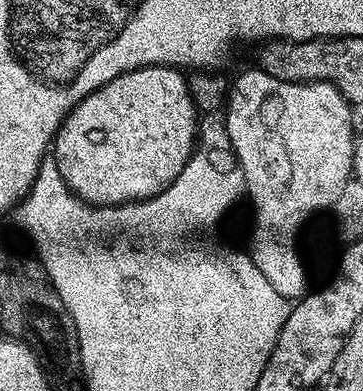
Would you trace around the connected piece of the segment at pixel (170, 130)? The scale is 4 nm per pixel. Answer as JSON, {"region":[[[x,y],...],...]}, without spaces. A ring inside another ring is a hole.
{"region":[[[149,65],[132,69],[104,87],[92,91],[62,120],[52,142],[52,159],[58,164],[64,183],[89,205],[124,205],[127,201],[145,201],[164,191],[184,171],[194,153],[200,114],[194,108],[190,82],[169,65]]]}

